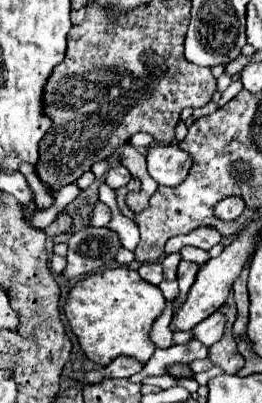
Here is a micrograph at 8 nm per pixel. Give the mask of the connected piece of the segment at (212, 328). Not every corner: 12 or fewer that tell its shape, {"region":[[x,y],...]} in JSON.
{"region":[[211,314],[191,334],[203,346],[219,342],[225,316]]}

